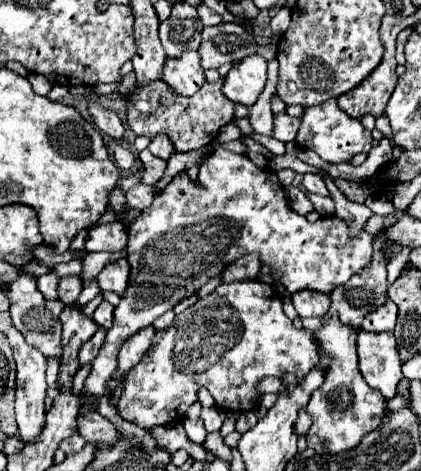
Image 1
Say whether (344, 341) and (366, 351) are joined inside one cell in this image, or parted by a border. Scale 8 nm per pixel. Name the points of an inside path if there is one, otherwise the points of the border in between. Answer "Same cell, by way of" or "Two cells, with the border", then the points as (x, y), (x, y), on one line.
Two cells, with the border (358, 332), (356, 352), (359, 371), (367, 385), (371, 389), (376, 389), (376, 392), (380, 392), (380, 396), (383, 396), (386, 400)

